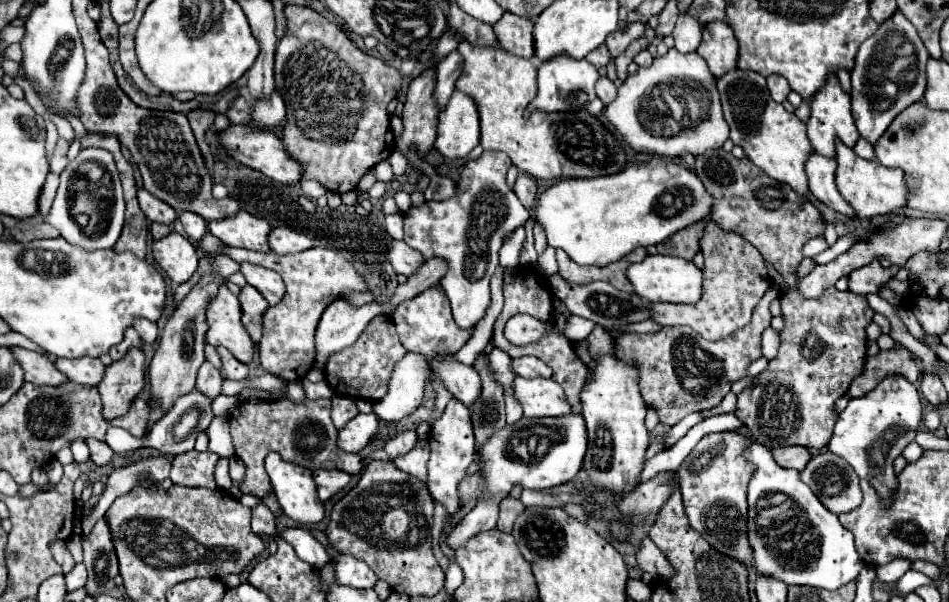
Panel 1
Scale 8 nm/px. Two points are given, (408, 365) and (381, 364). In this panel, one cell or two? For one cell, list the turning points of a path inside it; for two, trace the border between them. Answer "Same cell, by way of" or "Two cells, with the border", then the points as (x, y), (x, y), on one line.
Two cells, with the border (373, 402), (380, 400), (387, 394), (392, 367), (395, 367), (395, 364), (406, 354), (406, 351)

